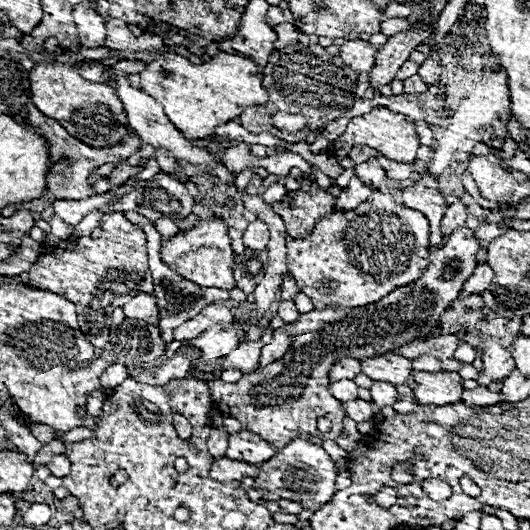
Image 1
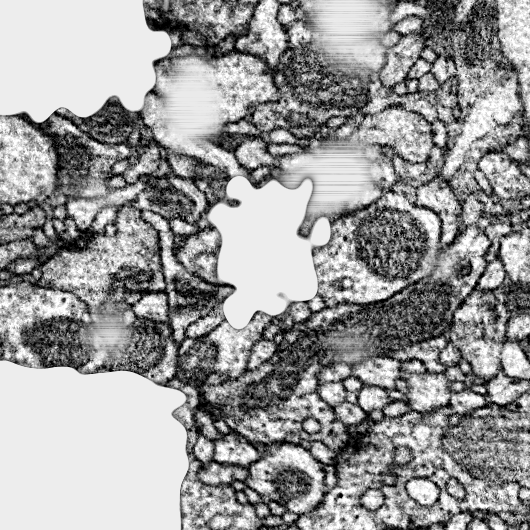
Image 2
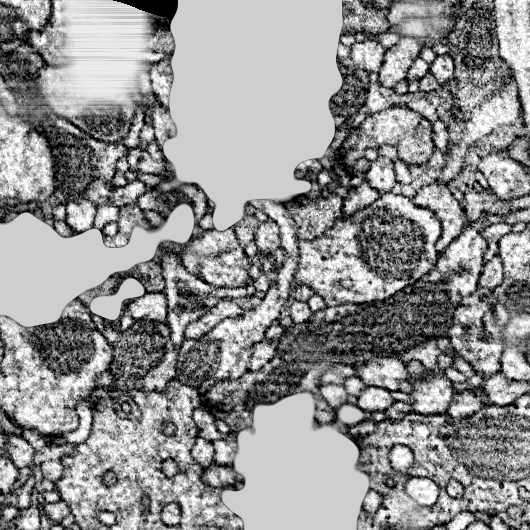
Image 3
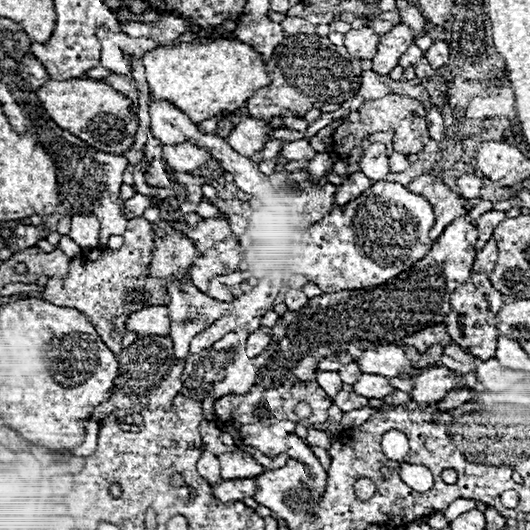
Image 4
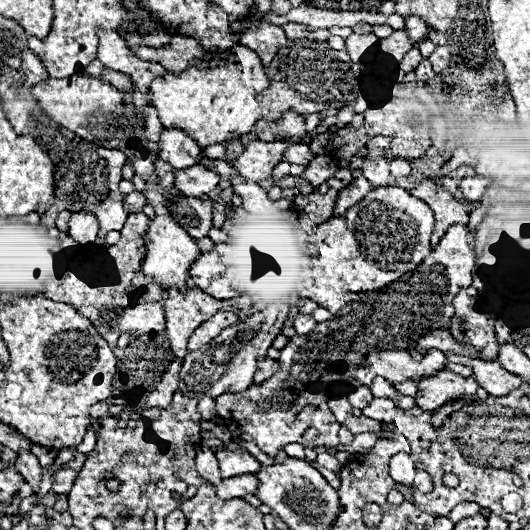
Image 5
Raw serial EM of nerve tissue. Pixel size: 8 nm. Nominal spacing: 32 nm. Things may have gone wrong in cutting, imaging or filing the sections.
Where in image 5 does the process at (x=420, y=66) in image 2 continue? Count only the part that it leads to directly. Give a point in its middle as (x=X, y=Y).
(x=413, y=58)

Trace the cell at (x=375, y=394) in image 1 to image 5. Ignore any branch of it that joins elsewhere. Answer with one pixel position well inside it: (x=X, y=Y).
(x=384, y=410)

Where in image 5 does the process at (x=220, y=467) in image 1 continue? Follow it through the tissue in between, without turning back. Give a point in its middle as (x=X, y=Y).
(x=235, y=488)

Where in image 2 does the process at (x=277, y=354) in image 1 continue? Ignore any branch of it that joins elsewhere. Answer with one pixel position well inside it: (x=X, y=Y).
(x=264, y=351)

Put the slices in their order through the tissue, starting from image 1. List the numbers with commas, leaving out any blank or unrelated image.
1, 2, 3, 4, 5

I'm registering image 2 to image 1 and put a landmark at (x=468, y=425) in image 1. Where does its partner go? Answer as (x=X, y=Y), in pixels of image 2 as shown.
(x=455, y=427)

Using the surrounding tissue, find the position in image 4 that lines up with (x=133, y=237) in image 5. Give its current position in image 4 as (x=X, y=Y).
(x=134, y=240)

